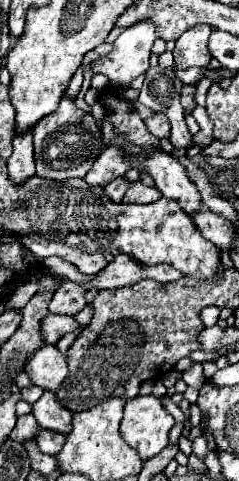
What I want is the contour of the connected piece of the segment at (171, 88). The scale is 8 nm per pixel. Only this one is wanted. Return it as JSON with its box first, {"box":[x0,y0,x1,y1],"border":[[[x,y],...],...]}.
{"box":[140,66,190,148],"border":[[[154,66],[144,74],[144,86],[140,90],[140,102],[152,112],[162,112],[170,124],[170,142],[176,148],[190,148],[188,126],[184,120],[184,108],[180,106],[182,82],[178,80],[174,68]]]}

